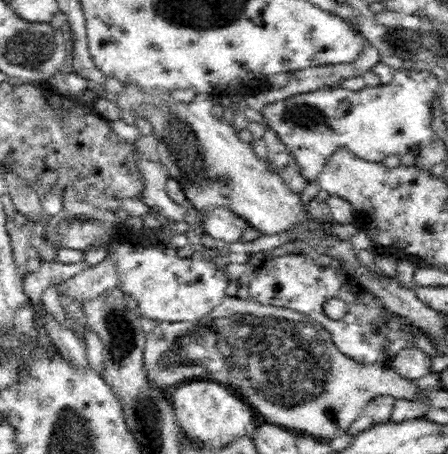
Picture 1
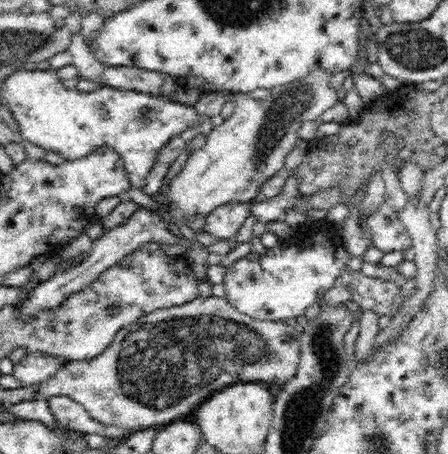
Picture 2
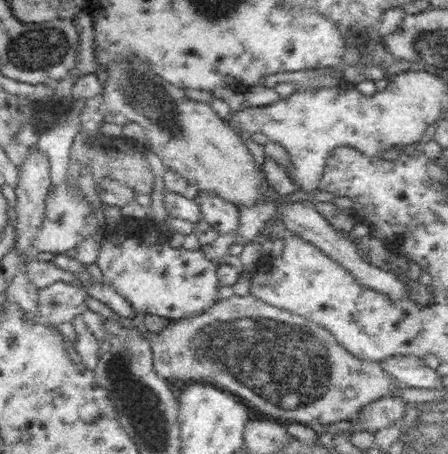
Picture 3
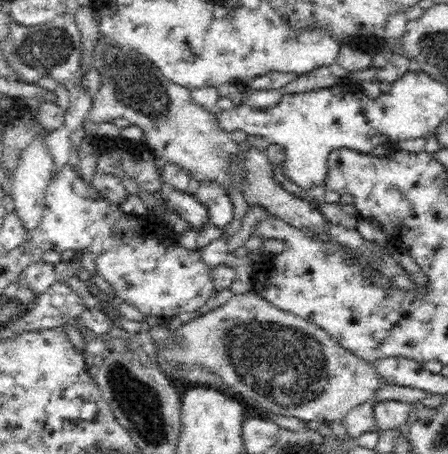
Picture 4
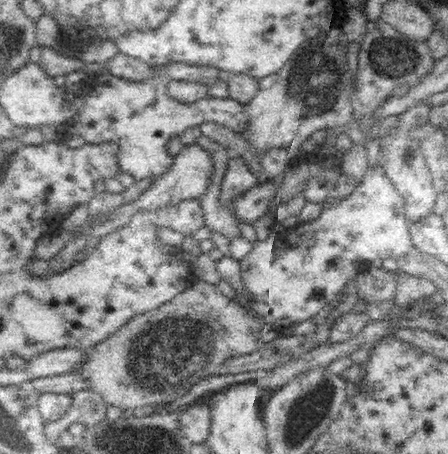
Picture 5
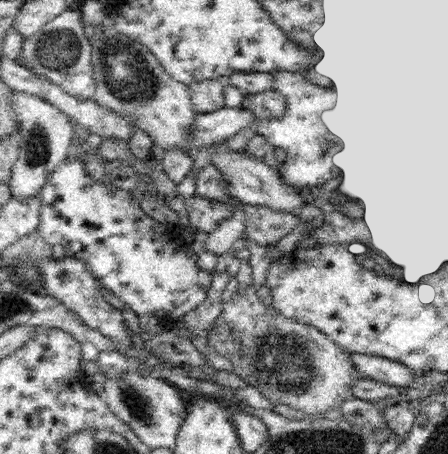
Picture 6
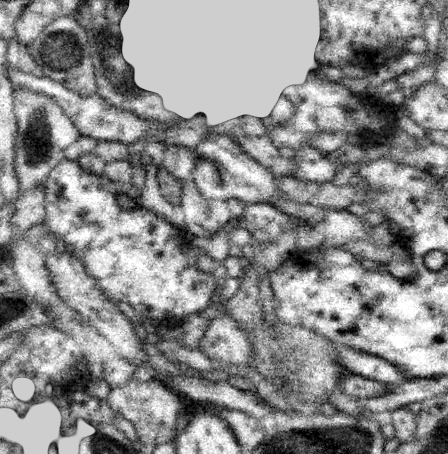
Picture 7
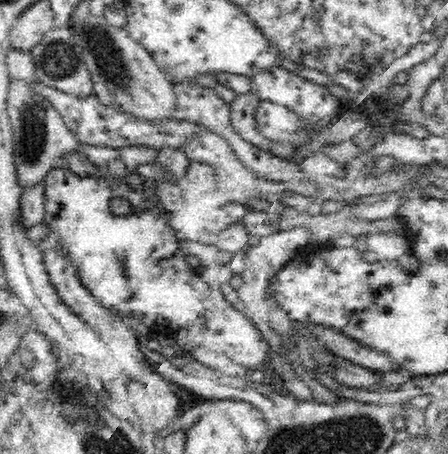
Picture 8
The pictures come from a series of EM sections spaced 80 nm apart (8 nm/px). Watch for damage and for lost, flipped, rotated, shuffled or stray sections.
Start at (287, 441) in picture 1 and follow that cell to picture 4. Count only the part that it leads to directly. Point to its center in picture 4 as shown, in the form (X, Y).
(258, 434)

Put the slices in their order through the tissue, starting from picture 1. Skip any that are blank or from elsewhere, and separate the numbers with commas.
1, 2, 3, 4, 5, 6, 7, 8

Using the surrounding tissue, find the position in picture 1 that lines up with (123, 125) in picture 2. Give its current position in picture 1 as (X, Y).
(324, 125)

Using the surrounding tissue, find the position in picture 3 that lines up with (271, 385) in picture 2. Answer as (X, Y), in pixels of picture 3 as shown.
(176, 385)

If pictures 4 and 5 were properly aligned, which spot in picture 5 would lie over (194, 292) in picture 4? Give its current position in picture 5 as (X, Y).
(255, 283)

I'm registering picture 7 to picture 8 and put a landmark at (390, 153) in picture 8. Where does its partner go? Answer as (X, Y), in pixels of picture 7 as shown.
(385, 160)

